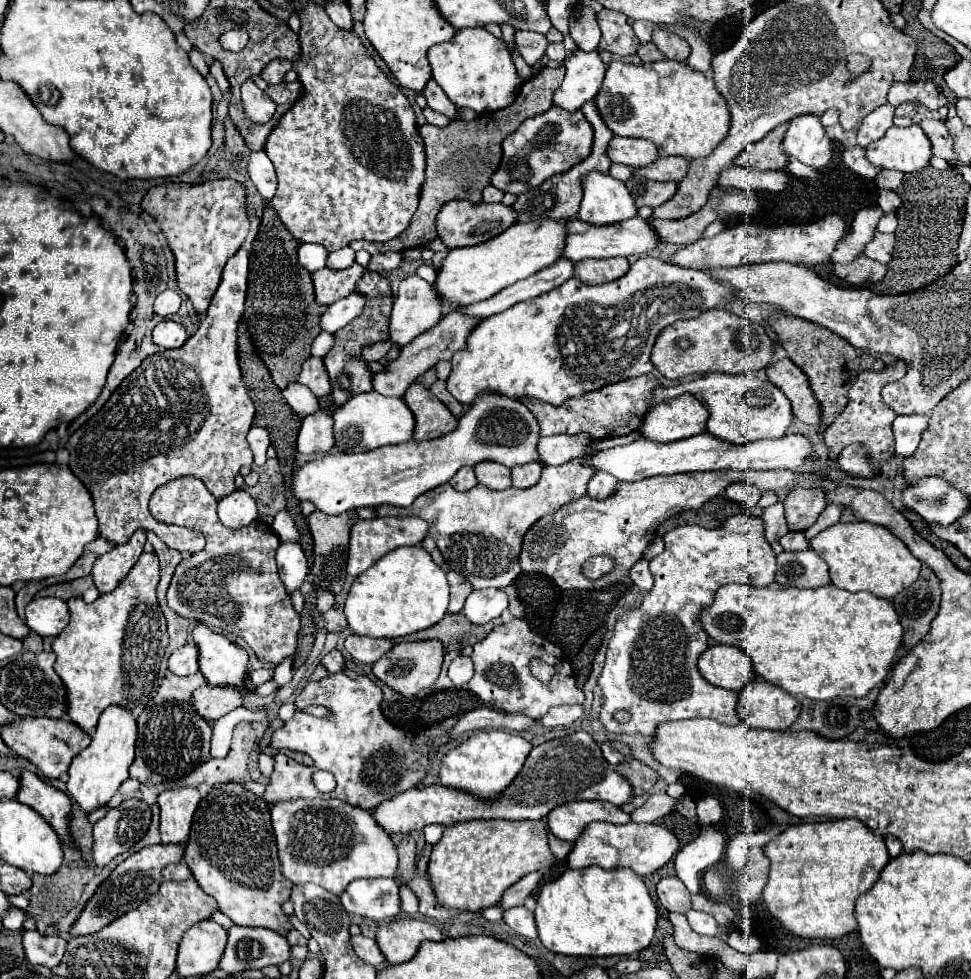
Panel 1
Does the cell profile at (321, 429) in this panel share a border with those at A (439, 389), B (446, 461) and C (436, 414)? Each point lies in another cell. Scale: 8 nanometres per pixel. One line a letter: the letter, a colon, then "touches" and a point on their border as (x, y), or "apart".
A: apart
B: touches (319, 454)
C: apart

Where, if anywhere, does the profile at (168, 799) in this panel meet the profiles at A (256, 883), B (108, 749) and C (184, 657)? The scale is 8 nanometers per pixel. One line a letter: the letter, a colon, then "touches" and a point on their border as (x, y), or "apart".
A: touches (192, 821)
B: apart
C: apart

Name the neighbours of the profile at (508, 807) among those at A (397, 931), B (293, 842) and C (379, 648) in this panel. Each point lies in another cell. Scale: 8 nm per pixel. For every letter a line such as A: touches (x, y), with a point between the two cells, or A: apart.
A: apart
B: touches (379, 824)
C: apart

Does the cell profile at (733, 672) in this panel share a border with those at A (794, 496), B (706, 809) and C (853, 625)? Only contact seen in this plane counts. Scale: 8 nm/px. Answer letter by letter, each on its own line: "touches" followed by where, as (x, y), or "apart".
A: apart
B: apart
C: touches (743, 651)

